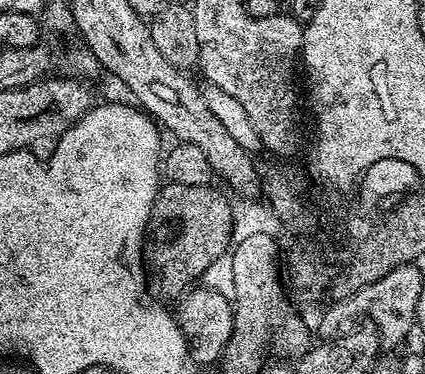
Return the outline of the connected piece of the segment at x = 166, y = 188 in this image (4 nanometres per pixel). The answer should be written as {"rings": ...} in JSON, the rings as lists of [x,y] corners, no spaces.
{"rings":[[[162,183],[149,219],[148,239],[157,253],[153,264],[161,284],[181,294],[186,291],[221,255],[230,251],[233,238],[233,204],[217,186],[179,186]]]}

